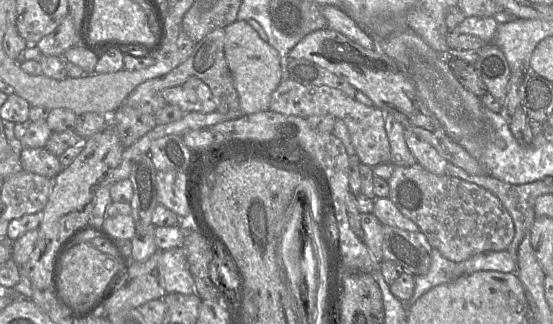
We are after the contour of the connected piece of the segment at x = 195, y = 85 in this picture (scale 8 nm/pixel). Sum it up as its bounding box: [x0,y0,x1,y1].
[162,76,217,113]

